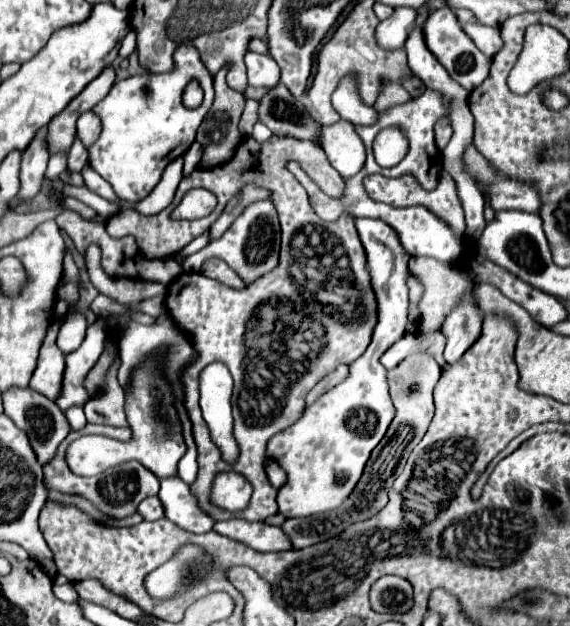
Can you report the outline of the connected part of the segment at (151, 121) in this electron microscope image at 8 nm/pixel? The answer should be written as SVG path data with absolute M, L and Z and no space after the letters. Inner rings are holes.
M181 45L173 57L173 69L167 73L143 73L117 81L107 97L95 105L103 131L99 141L89 149L89 165L113 187L117 197L139 201L159 183L169 161L181 157L191 143L205 113L213 103L213 81L193 45ZM197 79L203 89L203 103L195 109L183 105L183 91L189 81Z

